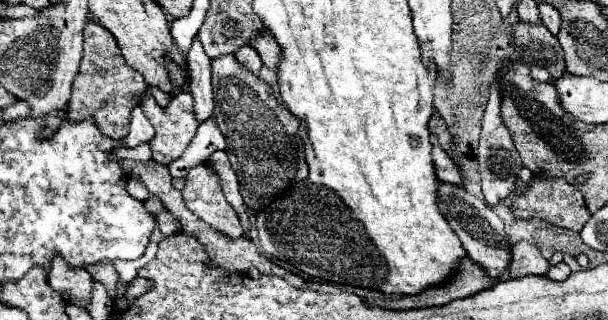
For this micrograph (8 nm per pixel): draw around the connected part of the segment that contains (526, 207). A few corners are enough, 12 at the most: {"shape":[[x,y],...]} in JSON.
{"shape":[[533,175],[511,203],[519,219],[537,217],[581,231],[589,211],[565,179]]}

